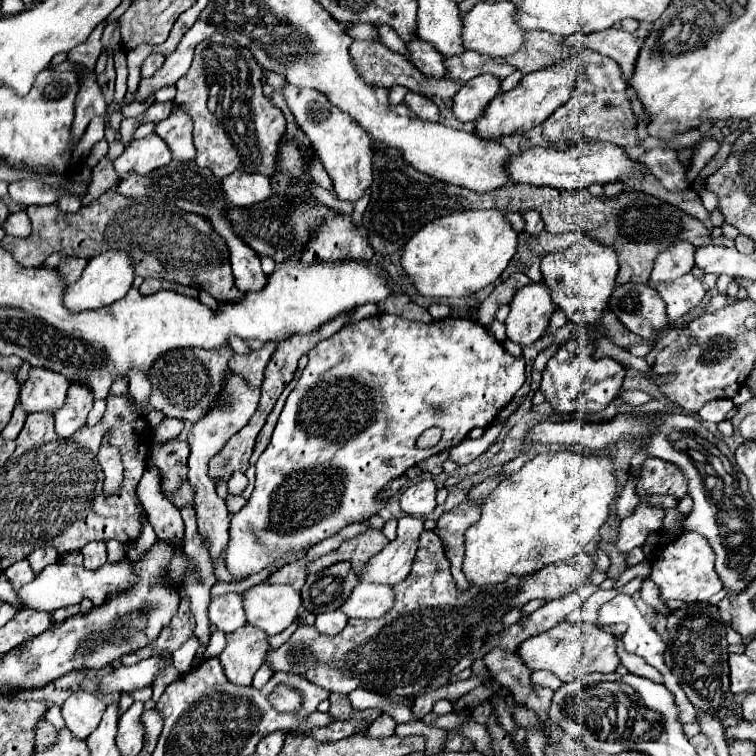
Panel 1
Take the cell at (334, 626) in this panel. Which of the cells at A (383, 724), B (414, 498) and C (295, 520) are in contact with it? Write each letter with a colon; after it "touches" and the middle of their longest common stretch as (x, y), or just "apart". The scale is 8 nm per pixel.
A: apart
B: apart
C: apart

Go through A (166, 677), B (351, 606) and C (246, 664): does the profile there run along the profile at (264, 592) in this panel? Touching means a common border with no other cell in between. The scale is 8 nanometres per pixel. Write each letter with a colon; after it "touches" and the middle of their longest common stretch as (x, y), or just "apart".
A: apart
B: apart
C: touches (258, 628)

